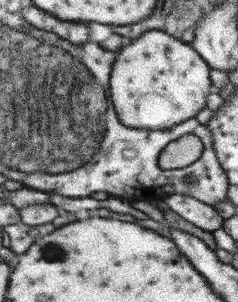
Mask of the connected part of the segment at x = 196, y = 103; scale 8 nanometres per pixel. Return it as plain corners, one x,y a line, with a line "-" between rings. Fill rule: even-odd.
159,29
147,31
123,47
115,59
110,73
110,99
118,116
118,121
127,127
161,131
171,129
185,121
196,119
198,113
207,106
207,96
211,93
211,70
208,63
195,51
193,46

